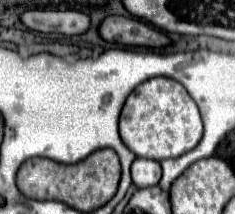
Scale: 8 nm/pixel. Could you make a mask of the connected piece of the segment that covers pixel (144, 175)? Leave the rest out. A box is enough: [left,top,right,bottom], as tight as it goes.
[132,159,162,187]

